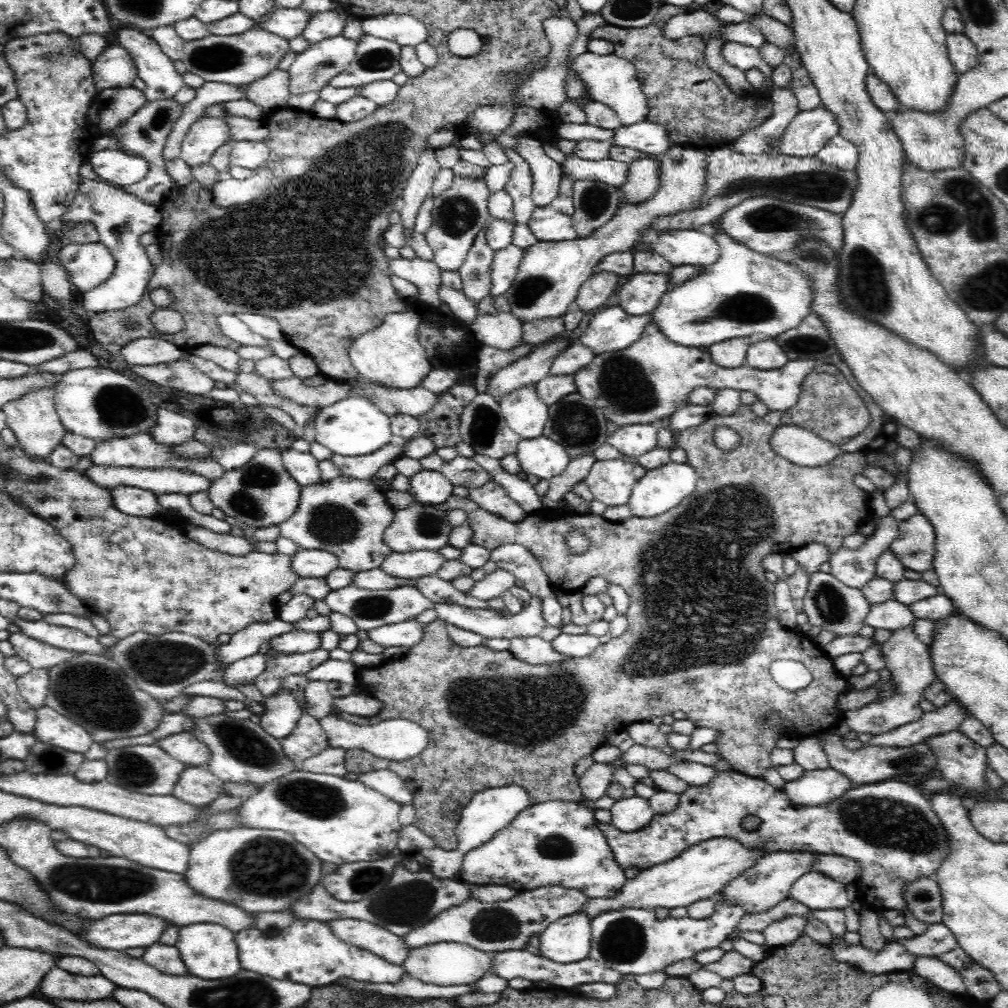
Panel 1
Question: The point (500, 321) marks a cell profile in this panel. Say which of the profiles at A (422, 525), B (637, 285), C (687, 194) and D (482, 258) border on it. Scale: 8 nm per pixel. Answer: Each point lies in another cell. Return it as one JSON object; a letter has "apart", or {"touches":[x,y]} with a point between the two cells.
{"A":"apart","B":"apart","C":{"touches":[515,318]},"D":{"touches":[482,299]}}

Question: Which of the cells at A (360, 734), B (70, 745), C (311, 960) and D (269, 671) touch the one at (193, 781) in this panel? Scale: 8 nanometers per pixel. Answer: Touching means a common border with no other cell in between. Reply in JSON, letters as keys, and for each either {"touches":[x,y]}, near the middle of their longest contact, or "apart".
{"A":"apart","B":"apart","C":"apart","D":"apart"}

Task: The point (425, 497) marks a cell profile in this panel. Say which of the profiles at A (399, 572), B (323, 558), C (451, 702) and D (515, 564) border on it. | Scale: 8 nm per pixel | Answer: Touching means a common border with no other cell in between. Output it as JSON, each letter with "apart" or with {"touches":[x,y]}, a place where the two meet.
{"A":"apart","B":"apart","C":{"touches":[442,501]},"D":"apart"}

